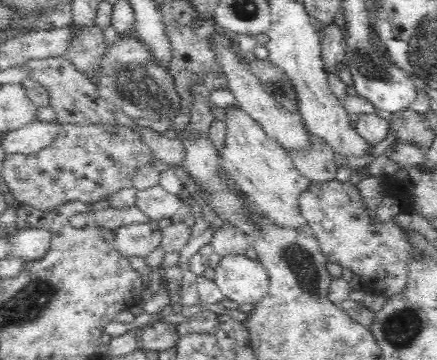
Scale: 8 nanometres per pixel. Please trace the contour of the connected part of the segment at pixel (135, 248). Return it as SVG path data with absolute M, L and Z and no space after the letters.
M132 222L114 229L114 246L120 255L145 258L157 249L162 230L156 222Z

